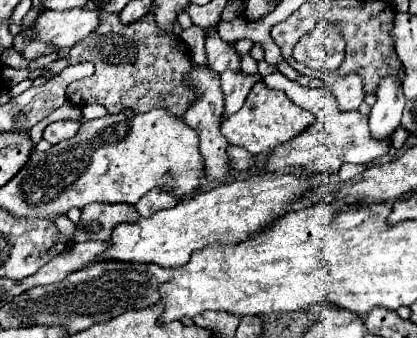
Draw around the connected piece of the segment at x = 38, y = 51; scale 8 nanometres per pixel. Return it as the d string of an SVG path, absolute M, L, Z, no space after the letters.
M30 41L28 43L28 49L24 49L24 53L20 53L24 59L28 59L28 61L34 61L34 59L38 59L38 57L42 57L42 55L50 55L50 53L54 53L56 49L52 49L52 45L44 45L42 41Z

